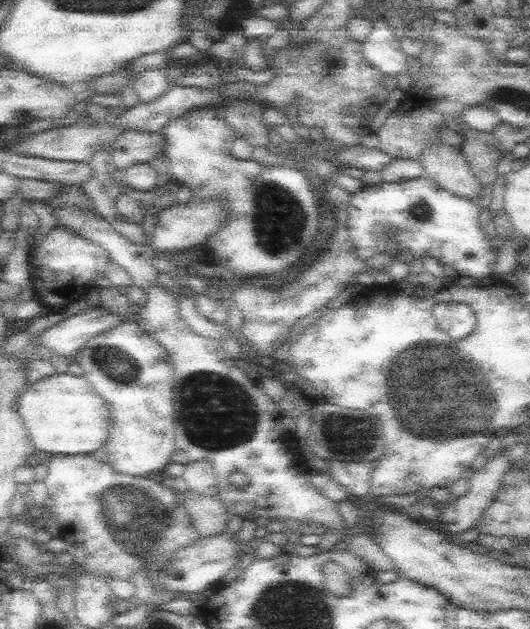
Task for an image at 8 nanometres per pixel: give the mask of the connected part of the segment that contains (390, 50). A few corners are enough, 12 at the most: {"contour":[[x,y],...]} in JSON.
{"contour":[[376,18],[362,43],[367,61],[385,75],[409,71],[408,55],[386,20]]}

